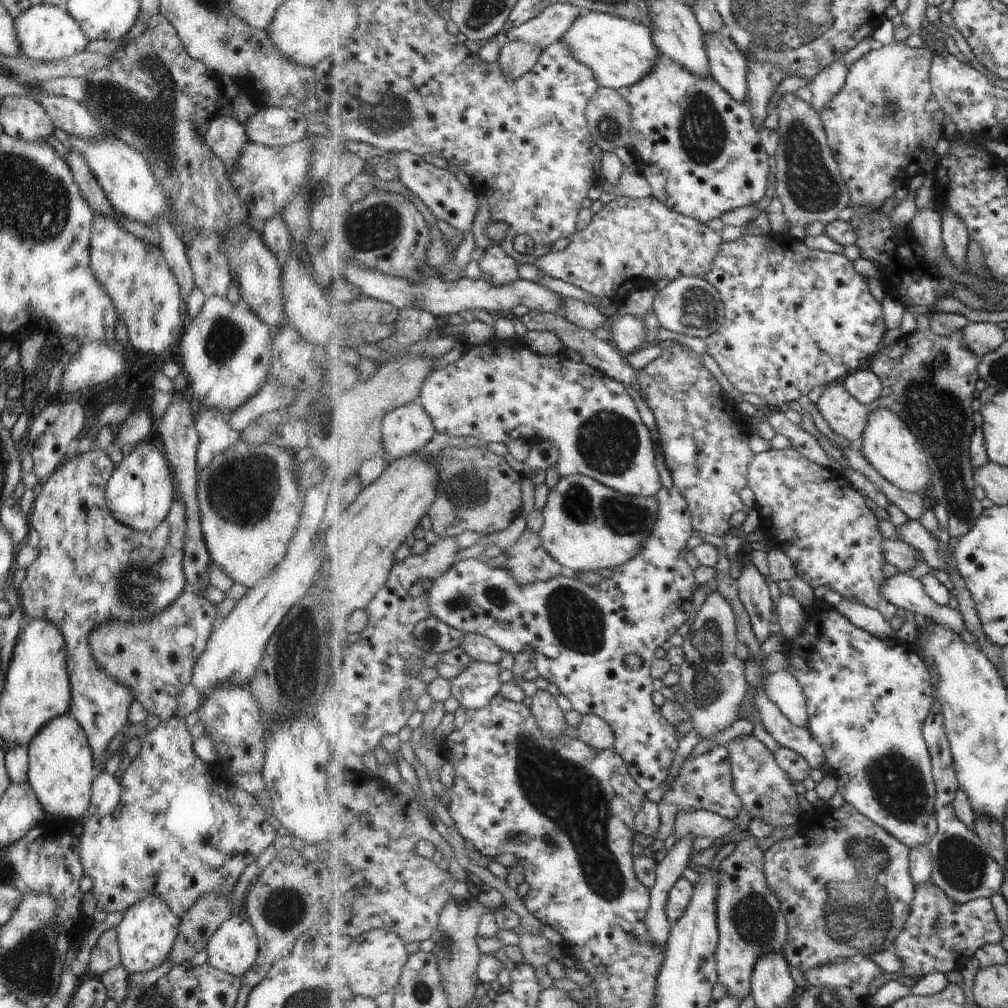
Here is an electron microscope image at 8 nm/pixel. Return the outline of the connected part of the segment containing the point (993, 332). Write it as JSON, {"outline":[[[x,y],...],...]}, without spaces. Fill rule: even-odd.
{"outline":[[[968,323],[962,341],[980,358],[995,352],[1006,341],[1006,326],[997,323]]]}

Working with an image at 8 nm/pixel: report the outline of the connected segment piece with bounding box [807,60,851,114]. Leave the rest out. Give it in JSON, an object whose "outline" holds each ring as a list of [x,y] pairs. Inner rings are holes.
{"outline":[[[845,60],[837,61],[826,66],[807,86],[814,94],[813,108],[820,112],[833,100],[833,97],[845,86],[851,65],[847,66]]]}

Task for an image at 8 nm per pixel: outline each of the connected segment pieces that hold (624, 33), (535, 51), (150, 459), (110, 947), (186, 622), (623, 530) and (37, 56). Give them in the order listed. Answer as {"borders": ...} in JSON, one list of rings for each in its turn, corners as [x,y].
{"borders":[[[[590,11],[579,17],[561,41],[569,46],[579,62],[594,70],[601,87],[615,90],[636,85],[653,70],[658,58],[662,56],[647,25],[597,11]]],[[[509,42],[500,50],[498,63],[502,66],[504,75],[511,80],[517,80],[534,69],[542,52],[542,48],[531,43]]],[[[139,442],[122,456],[109,476],[104,490],[104,504],[111,516],[121,524],[136,531],[150,531],[167,516],[173,500],[175,482],[167,462],[159,450],[150,443]]],[[[109,927],[96,941],[90,950],[87,969],[92,974],[101,975],[106,970],[120,964],[120,954],[116,939],[116,929]]],[[[187,588],[154,617],[138,623],[105,621],[91,629],[88,643],[92,657],[103,672],[128,688],[149,715],[154,714],[160,721],[169,720],[179,693],[191,680],[196,658],[217,624],[215,614],[215,604]]],[[[583,475],[560,478],[549,490],[545,506],[541,510],[543,523],[539,531],[541,544],[552,554],[565,570],[571,572],[593,572],[599,568],[615,569],[627,564],[646,540],[652,537],[659,518],[658,499],[655,497],[632,497],[624,495],[602,482]]],[[[39,3],[29,5],[14,18],[14,31],[23,57],[39,62],[51,62],[73,56],[84,50],[87,38],[65,8]]]]}

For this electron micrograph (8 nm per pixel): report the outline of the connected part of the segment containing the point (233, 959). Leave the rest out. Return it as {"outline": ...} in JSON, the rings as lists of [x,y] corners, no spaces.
{"outline":[[[243,914],[231,915],[207,941],[206,963],[225,974],[242,976],[255,960],[258,943],[253,927]]]}

